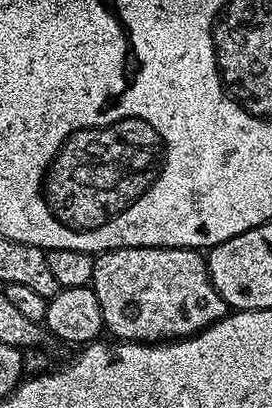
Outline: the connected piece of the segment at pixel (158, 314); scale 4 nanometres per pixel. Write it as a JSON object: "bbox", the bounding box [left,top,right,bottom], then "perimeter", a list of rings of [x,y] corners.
{"bbox":[91,247,230,343],"perimeter":[[[123,247],[102,251],[95,256],[91,289],[102,305],[102,317],[109,336],[129,343],[159,343],[186,339],[229,314],[230,308],[210,281],[208,260],[190,247]]]}

